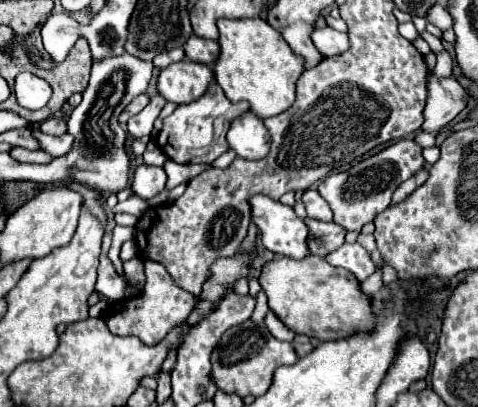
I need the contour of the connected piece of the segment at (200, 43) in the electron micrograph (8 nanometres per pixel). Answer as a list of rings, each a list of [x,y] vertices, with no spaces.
[[[190,36],[188,42],[184,44],[184,52],[186,52],[186,58],[210,66],[210,64],[214,64],[214,62],[218,60],[220,46],[218,46],[218,42],[214,42],[214,40]]]

